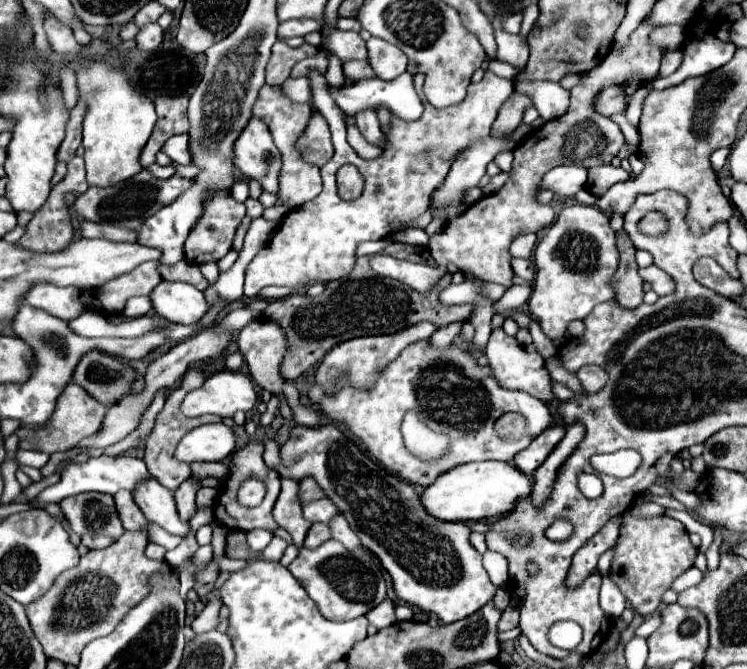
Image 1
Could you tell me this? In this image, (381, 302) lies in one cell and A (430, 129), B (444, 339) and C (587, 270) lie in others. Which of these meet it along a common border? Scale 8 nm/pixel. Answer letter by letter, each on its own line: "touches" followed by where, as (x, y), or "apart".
A: touches (343, 276)
B: touches (450, 323)
C: apart

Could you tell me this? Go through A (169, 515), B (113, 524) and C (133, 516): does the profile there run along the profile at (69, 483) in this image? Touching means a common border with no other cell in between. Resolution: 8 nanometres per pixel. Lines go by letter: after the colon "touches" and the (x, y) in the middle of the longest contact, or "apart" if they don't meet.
A: touches (140, 484)
B: touches (84, 492)
C: touches (123, 490)

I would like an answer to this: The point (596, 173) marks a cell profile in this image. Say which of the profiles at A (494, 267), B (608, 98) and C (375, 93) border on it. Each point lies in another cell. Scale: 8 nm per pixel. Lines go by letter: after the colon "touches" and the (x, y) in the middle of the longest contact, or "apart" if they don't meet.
A: touches (598, 165)
B: apart
C: apart

